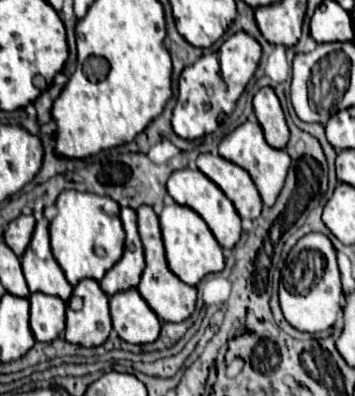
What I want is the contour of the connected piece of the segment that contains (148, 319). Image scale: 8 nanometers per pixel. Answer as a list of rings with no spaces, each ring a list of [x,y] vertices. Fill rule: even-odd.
[[[137,288],[123,290],[109,298],[115,332],[131,344],[155,342],[161,332],[161,320],[137,292]]]

